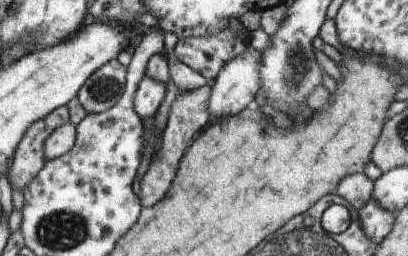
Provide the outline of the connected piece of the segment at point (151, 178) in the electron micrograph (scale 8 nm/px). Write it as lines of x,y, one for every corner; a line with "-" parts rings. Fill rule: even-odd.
205,84
197,89
184,91
175,97
172,102
168,121
163,134
163,144
156,160
149,165
149,168
140,182
140,198
144,207
156,206
168,191
178,174
183,156
189,150
188,144
196,139
196,136
203,131
212,121
209,100
213,87

